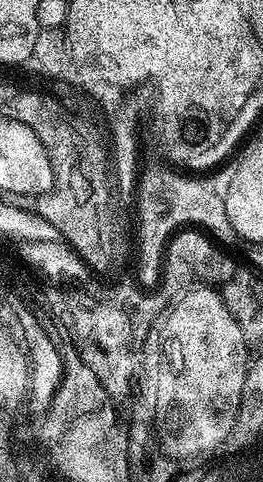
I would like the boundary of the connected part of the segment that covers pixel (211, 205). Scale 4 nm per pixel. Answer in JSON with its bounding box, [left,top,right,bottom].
[135,161,236,262]

